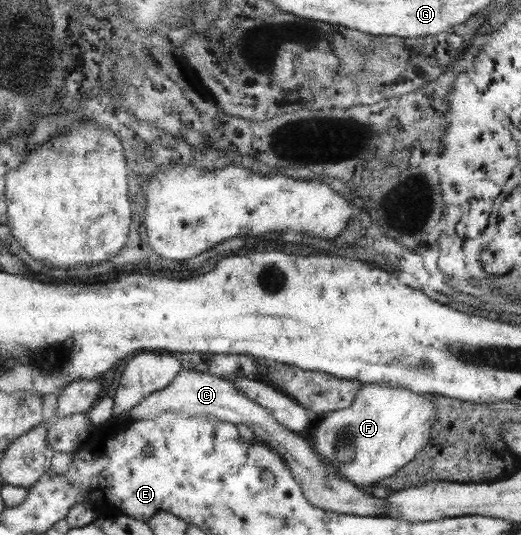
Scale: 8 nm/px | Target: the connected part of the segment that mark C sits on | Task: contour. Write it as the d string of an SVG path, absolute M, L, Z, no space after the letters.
M182 369L166 388L149 394L140 400L134 408L128 409L128 412L119 416L114 416L112 420L116 420L116 424L134 423L138 420L154 418L163 412L180 412L189 416L202 416L234 425L245 424L252 430L259 443L272 447L285 460L285 463L292 469L293 478L300 483L305 498L314 507L320 507L322 510L336 514L385 516L386 506L388 506L386 500L372 496L368 490L361 489L353 482L340 478L335 471L332 472L304 438L300 438L298 434L292 433L284 426L280 426L274 416L265 408L240 394L236 385L229 379Z

